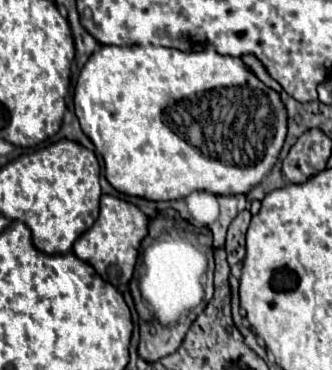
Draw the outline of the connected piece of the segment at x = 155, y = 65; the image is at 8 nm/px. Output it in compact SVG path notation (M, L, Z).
M209 44L205 46L203 52L191 52L191 54L181 52L177 48L163 48L163 46L127 46L127 48L101 46L101 50L95 52L83 66L76 82L73 102L74 113L83 132L91 138L97 152L103 156L107 182L115 190L127 196L141 196L147 200L177 200L177 198L189 196L193 190L207 190L217 196L247 194L253 186L257 186L269 174L269 170L277 162L277 156L287 136L287 116L279 100L279 94L267 88L253 72L249 72L239 58L221 56Z

